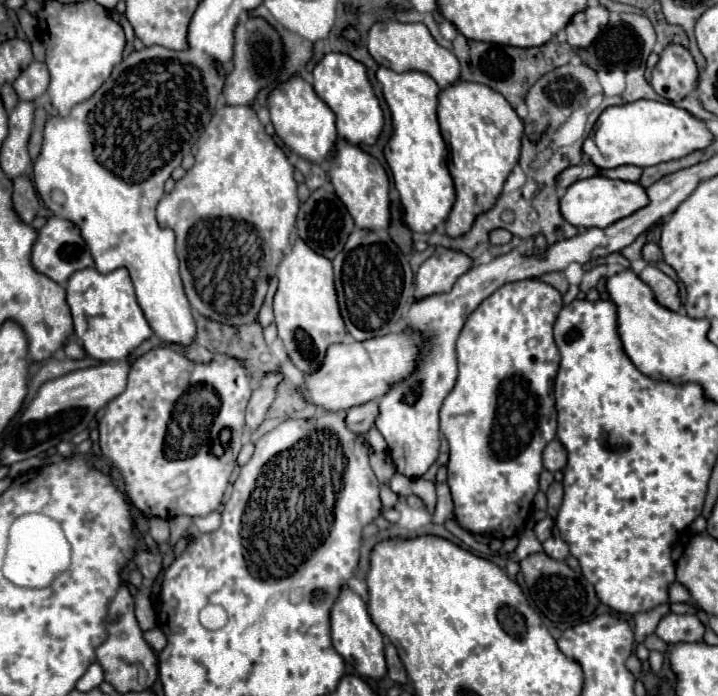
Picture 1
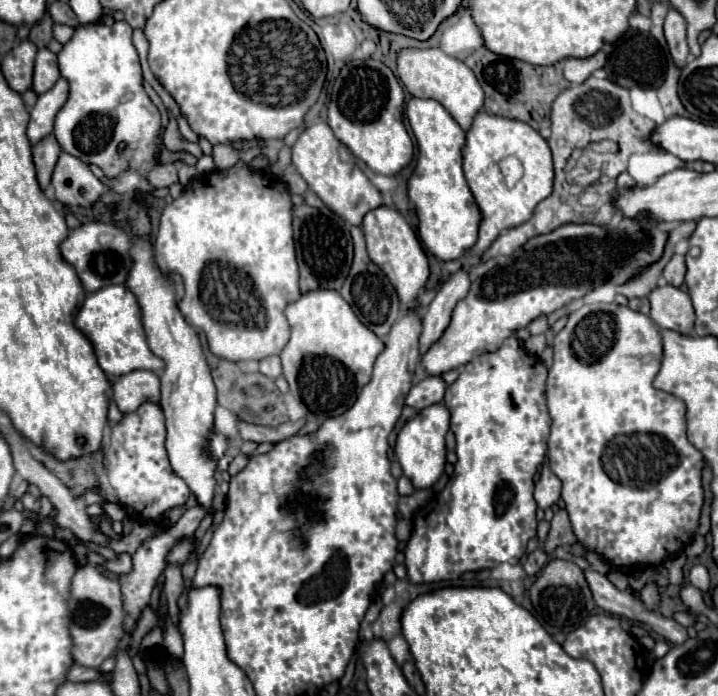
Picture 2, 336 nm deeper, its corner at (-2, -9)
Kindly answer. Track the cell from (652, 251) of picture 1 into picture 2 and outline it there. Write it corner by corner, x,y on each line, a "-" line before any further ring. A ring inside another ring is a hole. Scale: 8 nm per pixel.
674,255
670,259
670,263
666,265
664,269
664,277
670,285
674,287
680,287
684,283
684,275
686,275
686,261
684,261
684,255

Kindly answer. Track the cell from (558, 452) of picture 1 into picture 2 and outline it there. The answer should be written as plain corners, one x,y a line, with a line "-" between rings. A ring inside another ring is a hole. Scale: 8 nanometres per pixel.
544,467
542,473
540,473
540,479
536,481
536,489
534,489
534,501
536,501
536,505
540,509
546,509
546,507
558,503
560,489
562,489
560,479
548,467

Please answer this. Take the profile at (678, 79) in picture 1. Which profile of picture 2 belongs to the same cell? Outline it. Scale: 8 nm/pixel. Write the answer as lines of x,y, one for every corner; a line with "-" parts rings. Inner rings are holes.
670,7
668,17
664,21
664,35
672,53
672,59
682,67
684,59
688,55
688,45
686,45
686,21
684,17

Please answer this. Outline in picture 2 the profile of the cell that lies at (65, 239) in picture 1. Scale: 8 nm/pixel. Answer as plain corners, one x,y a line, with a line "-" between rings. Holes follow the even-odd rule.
94,221
70,231
66,241
60,245
60,251
62,251
62,257
76,267
76,273
84,289
90,293
90,291
98,291
98,287
124,283
128,279
128,273
132,267
130,247
132,247
132,237
124,229
112,223

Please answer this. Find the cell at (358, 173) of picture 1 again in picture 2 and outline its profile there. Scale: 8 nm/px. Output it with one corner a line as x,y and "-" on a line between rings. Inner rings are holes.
386,205
370,211
364,217
362,229
364,229
366,247
368,247
368,255
370,255
372,263
382,267
382,271
386,273
386,277
390,279
390,283
394,283
394,289
398,291
400,309
406,309
406,311
414,309
416,311
420,307
418,293
426,285
428,275
430,275
428,259
426,259
426,253
416,239
416,233
410,229
406,219
398,211
386,207

